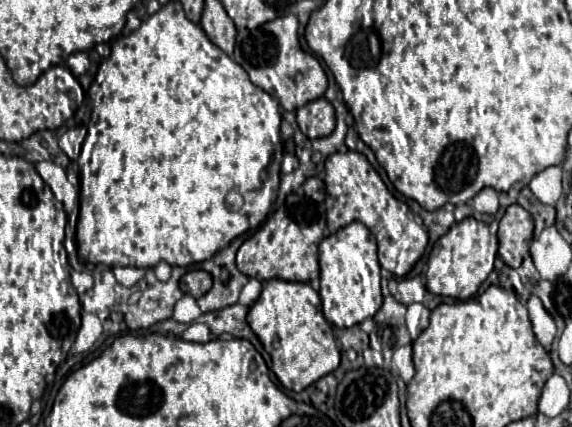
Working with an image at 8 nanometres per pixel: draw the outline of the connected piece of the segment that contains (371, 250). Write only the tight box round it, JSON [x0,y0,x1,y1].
[319,222,381,328]

